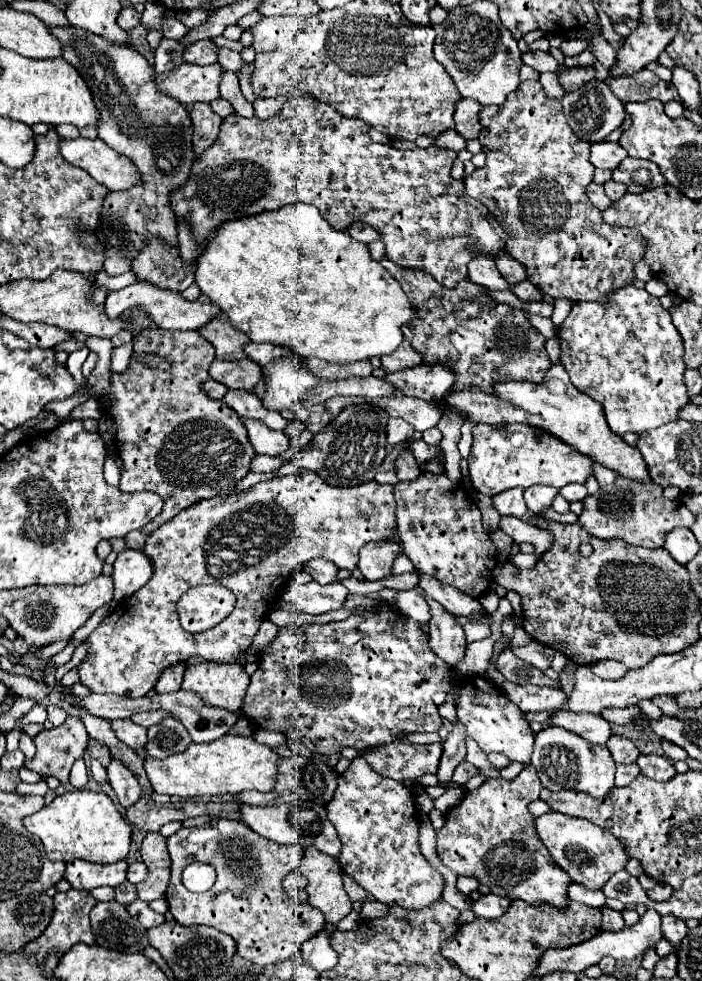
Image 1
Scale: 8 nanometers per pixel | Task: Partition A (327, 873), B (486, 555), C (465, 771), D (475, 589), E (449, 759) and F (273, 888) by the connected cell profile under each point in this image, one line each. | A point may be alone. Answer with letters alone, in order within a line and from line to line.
A
B D
C
E
F

